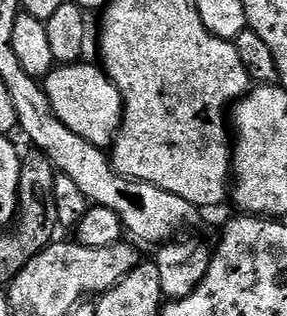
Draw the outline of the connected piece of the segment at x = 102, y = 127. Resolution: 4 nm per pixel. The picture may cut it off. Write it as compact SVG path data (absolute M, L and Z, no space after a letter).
M86 64L58 65L46 74L44 88L56 119L60 119L68 131L80 135L80 139L88 139L88 143L106 147L113 142L122 123L122 96L97 64Z

